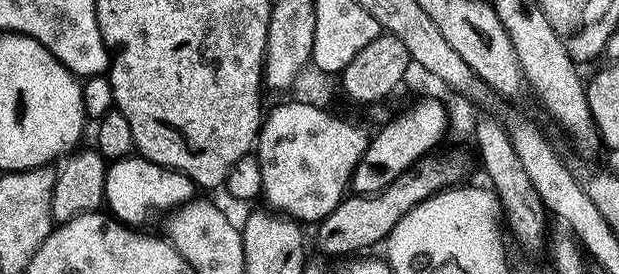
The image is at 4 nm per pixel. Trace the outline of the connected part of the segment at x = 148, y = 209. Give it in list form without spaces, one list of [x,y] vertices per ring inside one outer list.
[[[129,155],[109,164],[104,199],[106,209],[117,221],[129,227],[144,227],[155,213],[175,211],[197,196],[198,186],[176,169],[167,169],[139,155]]]

